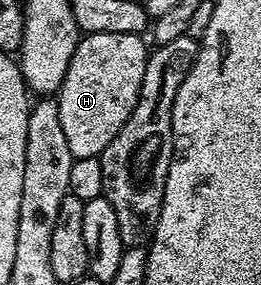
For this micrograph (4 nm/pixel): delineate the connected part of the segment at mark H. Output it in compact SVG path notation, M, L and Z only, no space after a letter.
M94 34L81 35L80 44L70 58L66 78L55 97L58 118L62 118L62 131L70 145L73 160L100 156L114 134L126 126L142 86L142 74L146 74L149 45L144 45L145 37L134 34Z

